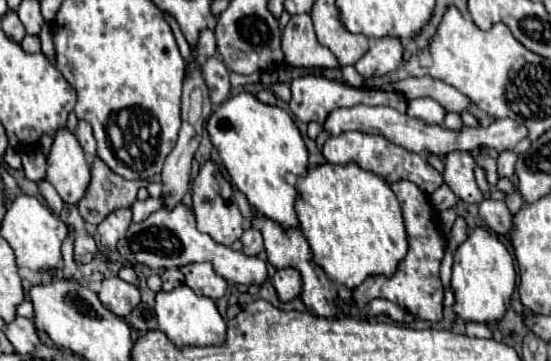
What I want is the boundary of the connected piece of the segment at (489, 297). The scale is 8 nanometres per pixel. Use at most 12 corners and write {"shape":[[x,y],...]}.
{"shape":[[485,228],[455,250],[455,324],[509,310],[515,266]]}

